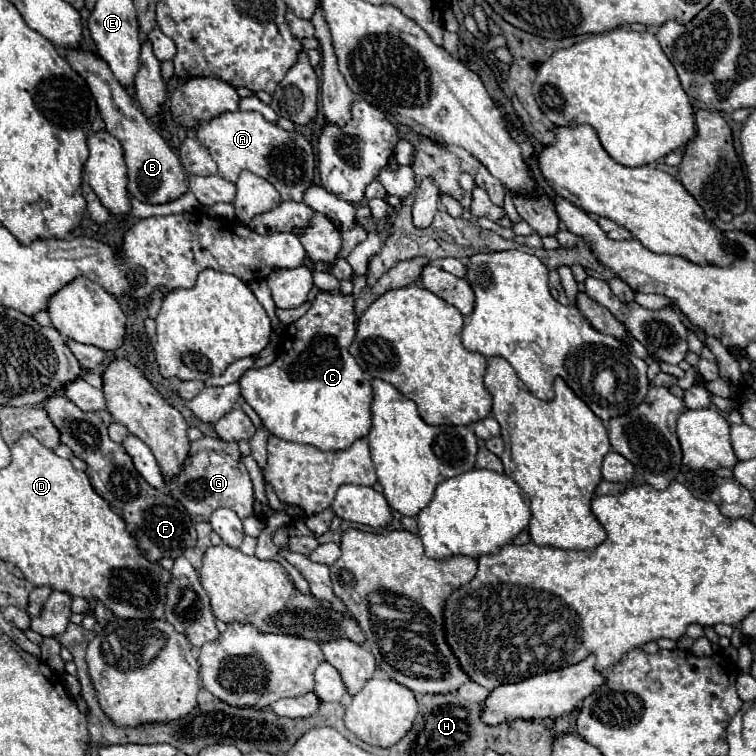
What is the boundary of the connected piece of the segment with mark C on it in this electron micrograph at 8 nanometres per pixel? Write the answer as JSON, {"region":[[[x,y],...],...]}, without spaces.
{"region":[[[321,290],[305,316],[285,328],[283,342],[293,344],[283,344],[279,356],[269,366],[249,368],[241,374],[241,396],[273,436],[311,444],[319,450],[343,450],[369,434],[373,388],[349,354],[353,336],[353,296]]]}

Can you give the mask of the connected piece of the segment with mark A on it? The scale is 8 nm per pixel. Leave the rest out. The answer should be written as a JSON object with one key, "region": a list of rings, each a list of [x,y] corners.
{"region":[[[223,112],[211,120],[201,120],[197,140],[205,146],[219,166],[221,178],[235,182],[243,170],[269,180],[281,194],[281,200],[303,200],[303,192],[313,184],[315,156],[311,144],[297,132],[285,132],[267,122],[259,112]]]}

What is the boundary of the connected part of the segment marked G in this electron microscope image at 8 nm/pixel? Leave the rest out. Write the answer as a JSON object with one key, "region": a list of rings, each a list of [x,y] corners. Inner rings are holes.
{"region":[[[203,436],[197,442],[191,442],[189,456],[177,476],[173,476],[169,482],[165,482],[169,488],[169,494],[179,500],[189,516],[195,522],[207,522],[207,518],[217,508],[231,508],[237,512],[239,518],[253,516],[253,484],[249,478],[249,472],[243,464],[243,456],[237,448],[237,442],[225,442],[221,438]]]}

